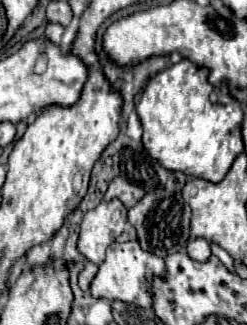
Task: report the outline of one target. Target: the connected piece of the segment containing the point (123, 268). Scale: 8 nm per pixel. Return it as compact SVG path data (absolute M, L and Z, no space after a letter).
M137 240L125 242L125 244L113 242L107 248L107 258L99 266L99 272L93 278L89 290L91 290L93 298L121 300L121 302L127 302L127 304L151 308L151 298L153 298L151 280L153 280L153 276L163 276L163 274L165 274L165 262L151 252L143 252Z

